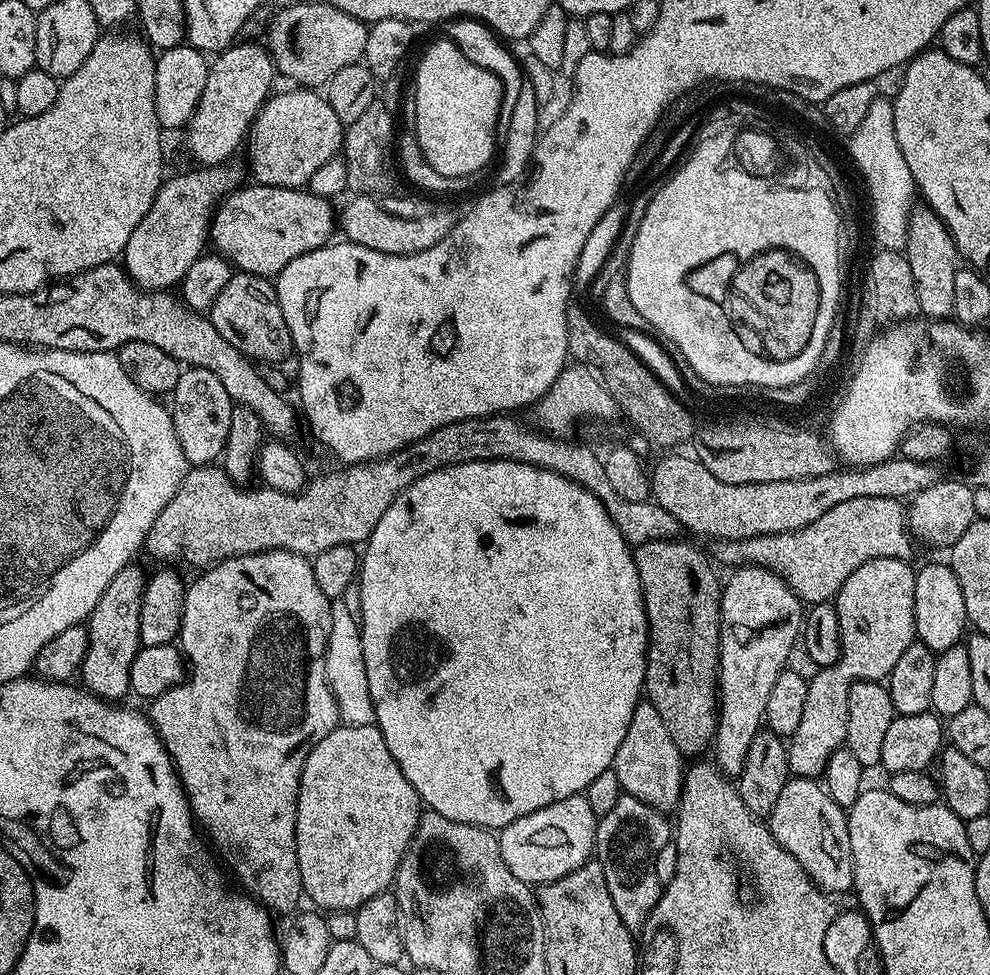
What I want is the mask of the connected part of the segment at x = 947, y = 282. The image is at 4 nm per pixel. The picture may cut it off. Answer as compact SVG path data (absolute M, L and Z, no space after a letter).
M931 206L913 207L909 230L902 249L914 274L914 290L918 294L919 315L929 320L942 320L952 316L954 306L954 274L958 267L956 243L944 220Z

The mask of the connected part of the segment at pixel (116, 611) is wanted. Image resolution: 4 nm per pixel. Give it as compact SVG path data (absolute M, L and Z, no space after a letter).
M133 562L114 574L114 582L110 582L110 586L102 590L98 606L94 606L86 621L88 649L78 676L79 679L84 679L82 684L87 691L105 702L120 702L124 695L129 695L130 666L142 647L140 623L146 572L138 565L139 563Z

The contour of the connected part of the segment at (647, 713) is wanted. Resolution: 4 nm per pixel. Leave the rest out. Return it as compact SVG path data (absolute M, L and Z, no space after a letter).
M641 702L634 710L626 738L622 738L618 754L614 754L611 771L618 774L618 782L627 795L646 802L659 812L671 813L679 805L686 764L678 746L674 746L674 738L670 738L670 730L666 730L666 722L662 722L662 714L658 714L652 704Z

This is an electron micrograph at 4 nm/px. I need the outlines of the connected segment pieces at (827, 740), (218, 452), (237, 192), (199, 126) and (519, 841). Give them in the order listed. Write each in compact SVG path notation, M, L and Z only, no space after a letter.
M878 557L862 564L834 597L840 631L841 652L836 664L821 667L813 671L808 680L806 703L802 710L802 719L798 722L798 730L787 741L788 771L793 777L806 776L809 778L823 777L826 762L830 762L830 754L834 750L845 747L848 738L848 695L852 685L857 680L883 681L894 670L898 658L916 639L914 626L914 578L916 577L913 565L907 559L898 557Z
M185 367L178 378L178 386L170 394L170 400L174 430L189 465L215 465L224 455L230 434L233 402L230 394L226 394L226 386L222 386L221 380L210 374L210 370Z
M255 182L249 183L249 188L237 187L228 193L219 204L216 205L211 222L210 244L219 255L229 261L233 269L241 272L249 272L252 276L275 278L280 271L294 258L298 258L307 252L313 252L323 248L333 239L334 232L334 208L329 201L313 192L298 188L279 188L278 186L266 186Z
M260 42L233 43L209 63L201 100L183 133L188 152L197 165L224 166L239 148L241 151L260 108L273 91L272 79L277 76L276 63Z
M581 794L562 798L562 802L554 802L542 810L534 810L534 814L518 818L499 829L498 839L502 858L506 858L506 866L510 866L510 874L518 878L523 884L539 886L549 884L582 866L593 855L596 846L596 826L598 817L594 810L590 810L590 802L587 795Z

